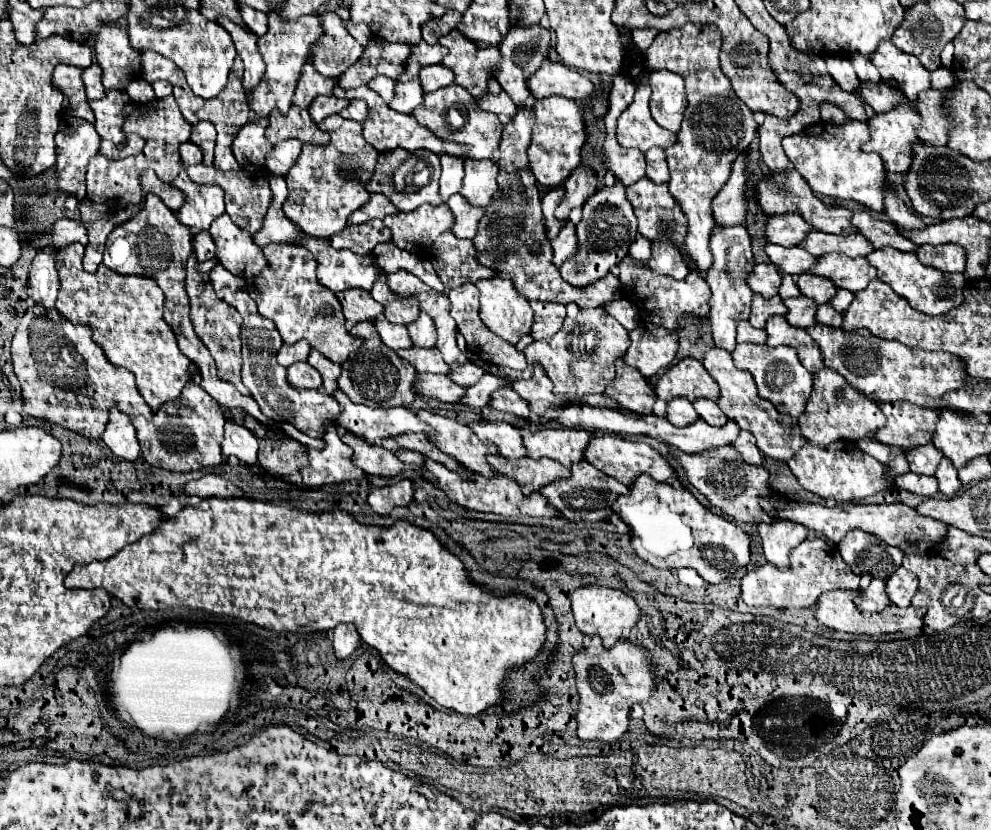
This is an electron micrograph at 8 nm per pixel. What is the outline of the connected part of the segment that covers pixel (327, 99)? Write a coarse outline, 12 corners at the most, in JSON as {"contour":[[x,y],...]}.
{"contour":[[321,95],[311,103],[309,111],[317,123],[339,113],[349,99]]}

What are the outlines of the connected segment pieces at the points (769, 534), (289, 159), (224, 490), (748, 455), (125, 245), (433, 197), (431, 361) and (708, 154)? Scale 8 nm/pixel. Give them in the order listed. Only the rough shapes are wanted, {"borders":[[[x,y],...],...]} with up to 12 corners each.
{"borders":[[[793,521],[759,523],[763,555],[777,569],[807,537]],[[299,139],[277,143],[267,155],[265,169],[287,175],[303,143]],[[203,475],[183,485],[185,495],[241,497],[233,483]],[[741,431],[733,447],[755,467],[763,465],[761,451],[749,431]],[[157,195],[109,233],[103,263],[153,277],[165,321],[221,407],[274,422],[217,377],[189,319],[189,227]],[[433,151],[379,155],[367,191],[399,211],[443,203]],[[399,349],[419,373],[449,373],[437,349]],[[659,33],[645,67],[685,79],[669,193],[685,247],[711,265],[711,201],[753,139],[753,111],[719,65],[721,33]]]}

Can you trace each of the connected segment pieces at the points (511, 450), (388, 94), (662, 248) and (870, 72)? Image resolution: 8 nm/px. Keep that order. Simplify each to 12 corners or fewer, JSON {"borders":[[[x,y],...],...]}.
{"borders":[[[471,421],[479,439],[503,457],[527,455],[519,431],[505,421]],[[375,77],[369,87],[387,103],[393,99],[393,79]],[[669,241],[651,243],[649,267],[683,279],[689,269]],[[851,55],[861,81],[881,81],[879,71],[863,55]]]}

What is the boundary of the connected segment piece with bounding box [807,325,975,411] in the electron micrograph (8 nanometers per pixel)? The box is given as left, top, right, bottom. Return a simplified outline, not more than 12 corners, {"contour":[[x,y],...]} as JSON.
{"contour":[[813,325],[825,365],[873,401],[939,411],[975,381],[945,351]]}

